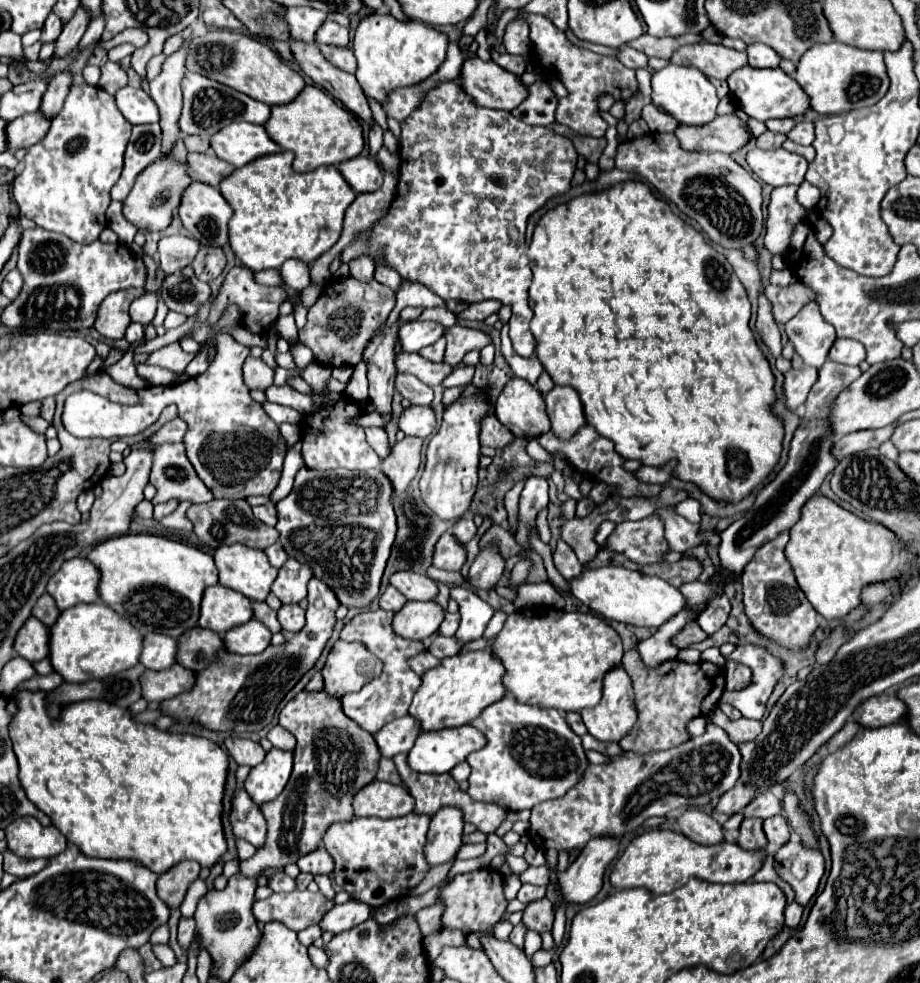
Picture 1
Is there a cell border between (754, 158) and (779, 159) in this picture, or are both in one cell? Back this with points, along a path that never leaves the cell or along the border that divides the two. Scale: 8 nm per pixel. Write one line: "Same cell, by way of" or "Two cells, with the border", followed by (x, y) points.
Same cell, by way of (767, 162)

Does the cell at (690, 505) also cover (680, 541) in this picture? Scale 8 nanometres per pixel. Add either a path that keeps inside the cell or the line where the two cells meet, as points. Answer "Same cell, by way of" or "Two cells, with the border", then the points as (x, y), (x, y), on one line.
Two cells, with the border (673, 506), (676, 514), (679, 514), (679, 516), (683, 516), (689, 522), (693, 522), (693, 524), (700, 524)

